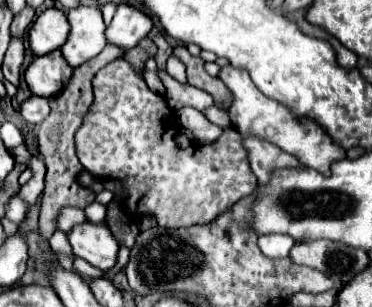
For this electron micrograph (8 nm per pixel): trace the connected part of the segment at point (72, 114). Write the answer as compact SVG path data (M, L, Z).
M106 44L106 48L96 58L74 68L74 74L72 74L72 80L68 82L68 86L60 94L50 98L52 110L50 110L48 118L40 126L36 126L38 150L46 162L46 168L48 168L46 170L46 188L44 188L44 196L42 196L42 210L40 210L40 234L44 236L44 240L48 240L48 236L52 236L52 232L56 230L56 216L58 216L60 208L64 208L64 206L86 208L94 200L94 192L80 186L76 180L76 174L82 170L82 164L76 158L74 134L80 128L80 122L92 104L92 84L90 82L92 82L94 74L100 68L104 68L108 62L120 58L122 54L124 54L122 48L116 48L114 44Z

